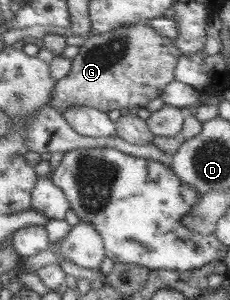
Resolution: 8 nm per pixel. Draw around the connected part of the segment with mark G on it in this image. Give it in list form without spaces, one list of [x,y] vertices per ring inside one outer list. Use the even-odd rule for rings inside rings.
[[[127,24],[125,28],[115,28],[100,36],[91,36],[78,46],[78,52],[70,60],[69,72],[54,82],[51,91],[49,106],[57,109],[60,113],[69,107],[91,107],[106,113],[108,110],[126,108],[143,108],[149,100],[160,96],[162,88],[169,84],[173,78],[178,57],[181,55],[174,42],[169,38],[161,38],[159,34],[153,34],[148,24]]]

